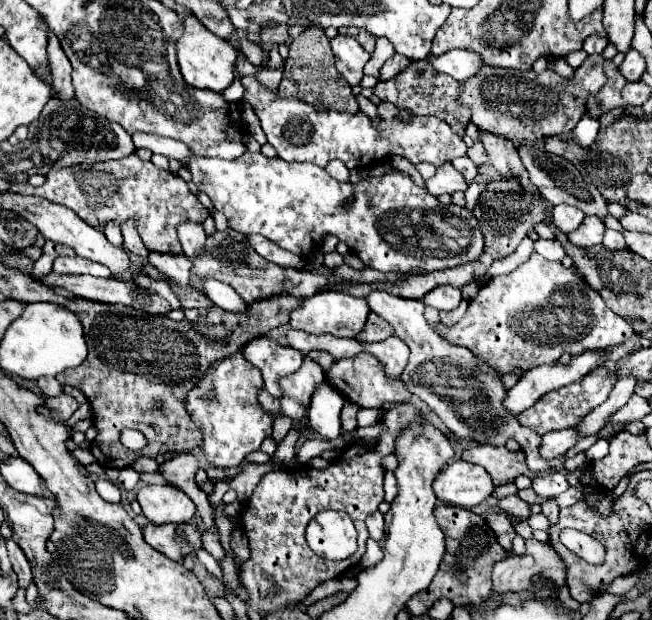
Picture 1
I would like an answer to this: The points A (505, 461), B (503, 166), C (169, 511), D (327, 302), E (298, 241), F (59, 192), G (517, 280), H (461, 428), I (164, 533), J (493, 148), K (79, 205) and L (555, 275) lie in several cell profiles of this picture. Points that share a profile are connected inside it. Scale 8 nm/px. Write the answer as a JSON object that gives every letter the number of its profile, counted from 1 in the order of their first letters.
{"A":1,"B":2,"C":3,"D":4,"E":5,"F":6,"G":7,"H":8,"I":9,"J":2,"K":6,"L":7}

